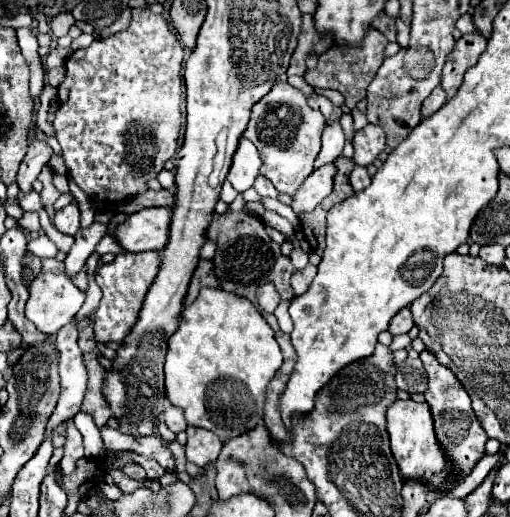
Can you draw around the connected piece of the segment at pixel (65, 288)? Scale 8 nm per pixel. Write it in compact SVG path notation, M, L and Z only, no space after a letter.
M39 274L29 286L25 316L45 334L55 336L79 312L85 294L65 274Z

